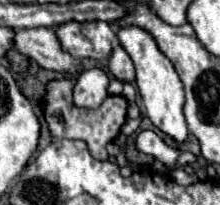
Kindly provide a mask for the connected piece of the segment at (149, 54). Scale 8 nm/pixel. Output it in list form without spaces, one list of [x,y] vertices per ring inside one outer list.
[[[131,24],[131,26],[123,26],[117,30],[117,40],[119,44],[123,46],[123,50],[131,56],[133,64],[135,64],[135,70],[137,70],[137,90],[143,98],[143,104],[145,104],[145,114],[149,116],[149,120],[165,134],[169,134],[171,138],[175,138],[177,142],[183,142],[189,134],[187,130],[187,124],[185,124],[185,118],[183,118],[183,102],[185,102],[185,94],[183,94],[183,88],[181,88],[181,80],[171,64],[171,60],[159,50],[155,38]]]

